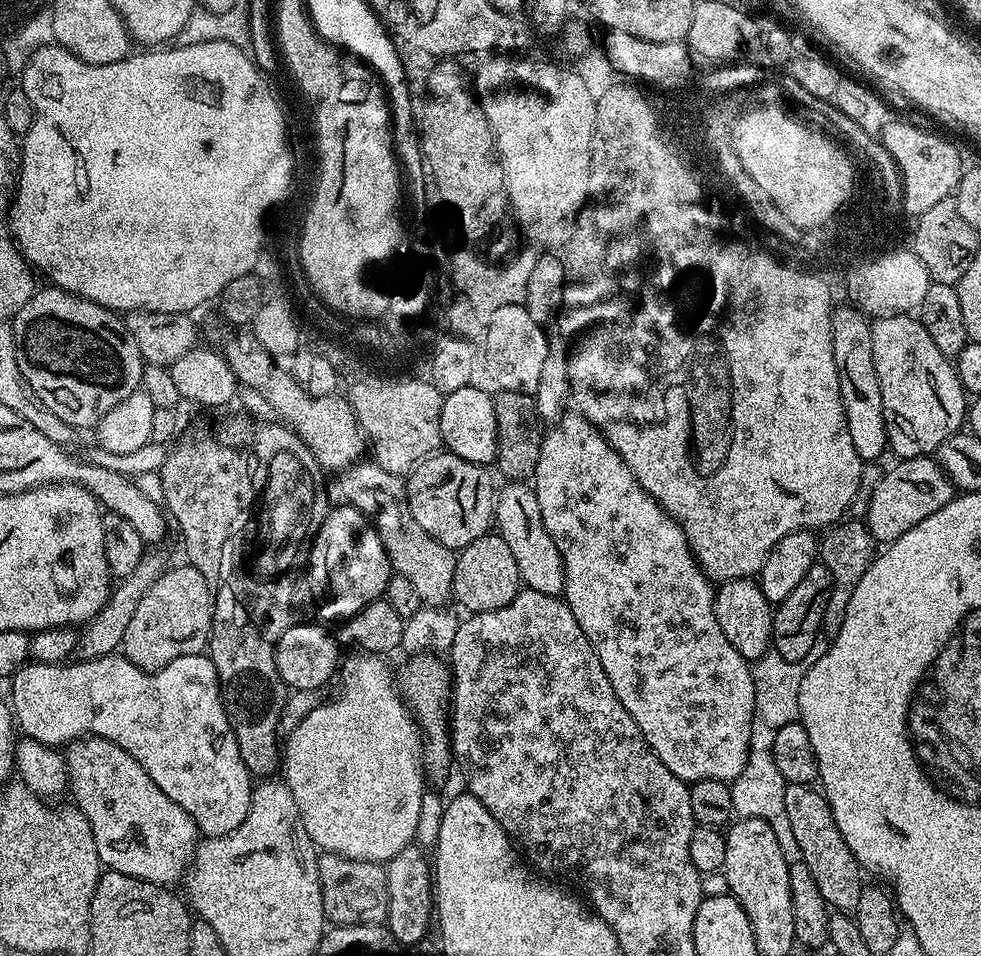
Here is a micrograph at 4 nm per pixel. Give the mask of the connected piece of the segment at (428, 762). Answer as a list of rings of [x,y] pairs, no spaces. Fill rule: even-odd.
[[[412,654],[408,661],[401,666],[400,672],[395,673],[394,679],[398,685],[398,691],[409,713],[416,719],[420,727],[422,737],[422,771],[429,781],[440,780],[451,768],[454,768],[452,755],[452,734],[450,731],[450,705],[452,702],[452,674],[447,663],[439,660],[436,654]]]

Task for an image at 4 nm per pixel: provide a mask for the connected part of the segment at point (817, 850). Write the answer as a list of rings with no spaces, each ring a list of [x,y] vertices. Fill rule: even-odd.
[[[790,784],[785,787],[784,797],[786,818],[790,818],[801,861],[810,870],[810,874],[814,874],[814,882],[818,882],[822,898],[832,912],[855,913],[866,881],[860,877],[860,864],[854,858],[850,846],[846,846],[846,838],[842,838],[842,830],[838,830],[838,822],[834,822],[834,814],[823,791],[810,784]]]

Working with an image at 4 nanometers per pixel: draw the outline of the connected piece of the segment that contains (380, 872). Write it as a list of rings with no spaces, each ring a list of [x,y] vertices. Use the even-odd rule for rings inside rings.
[[[321,851],[318,856],[318,878],[322,886],[324,915],[333,925],[378,924],[388,918],[386,868],[375,860],[355,860],[334,852]]]

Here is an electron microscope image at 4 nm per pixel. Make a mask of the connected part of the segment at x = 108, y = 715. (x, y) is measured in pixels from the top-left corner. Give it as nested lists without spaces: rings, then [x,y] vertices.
[[[123,654],[68,663],[72,662],[25,662],[10,677],[10,708],[19,731],[21,728],[27,739],[67,746],[89,734],[106,738],[130,753],[144,767],[146,774],[158,782],[158,790],[162,790],[170,802],[178,802],[205,837],[225,836],[242,826],[252,805],[254,777],[246,770],[242,754],[238,754],[238,742],[234,730],[230,730],[220,697],[220,679],[207,654],[174,658],[174,662],[156,672],[144,672]]]

